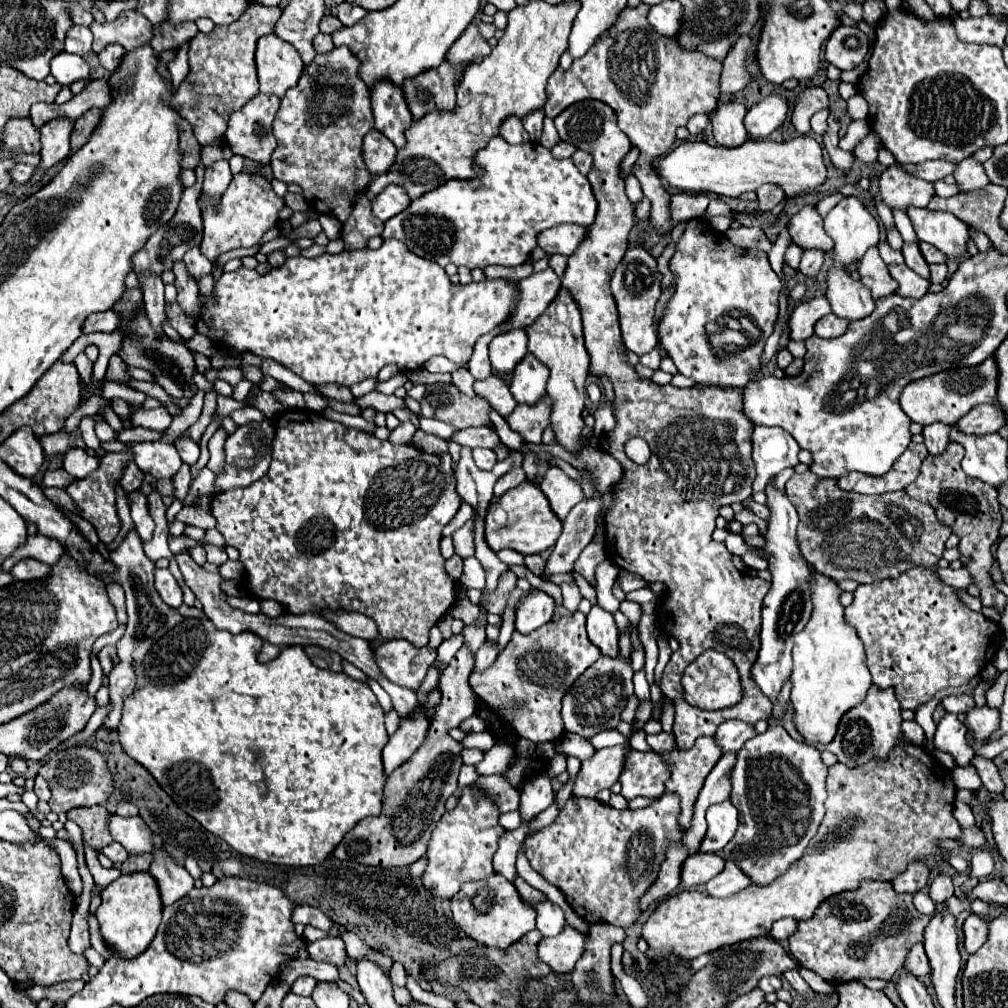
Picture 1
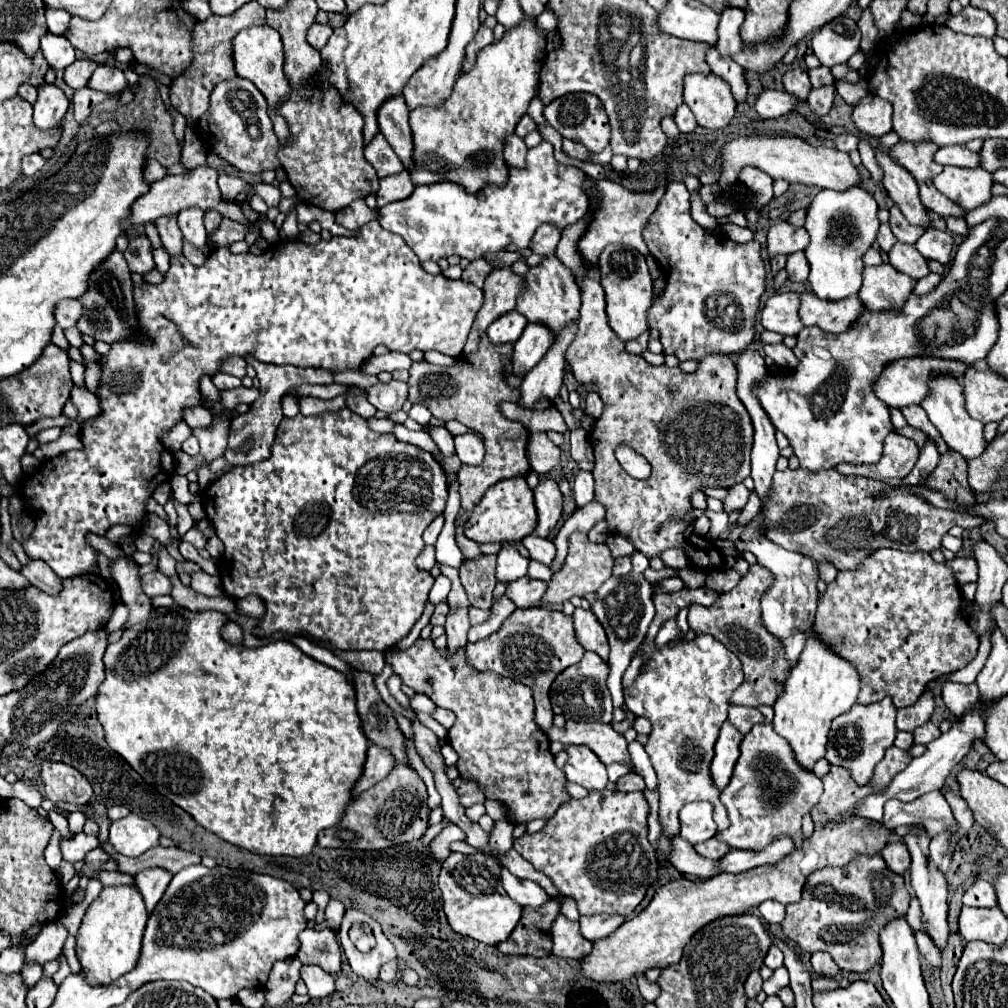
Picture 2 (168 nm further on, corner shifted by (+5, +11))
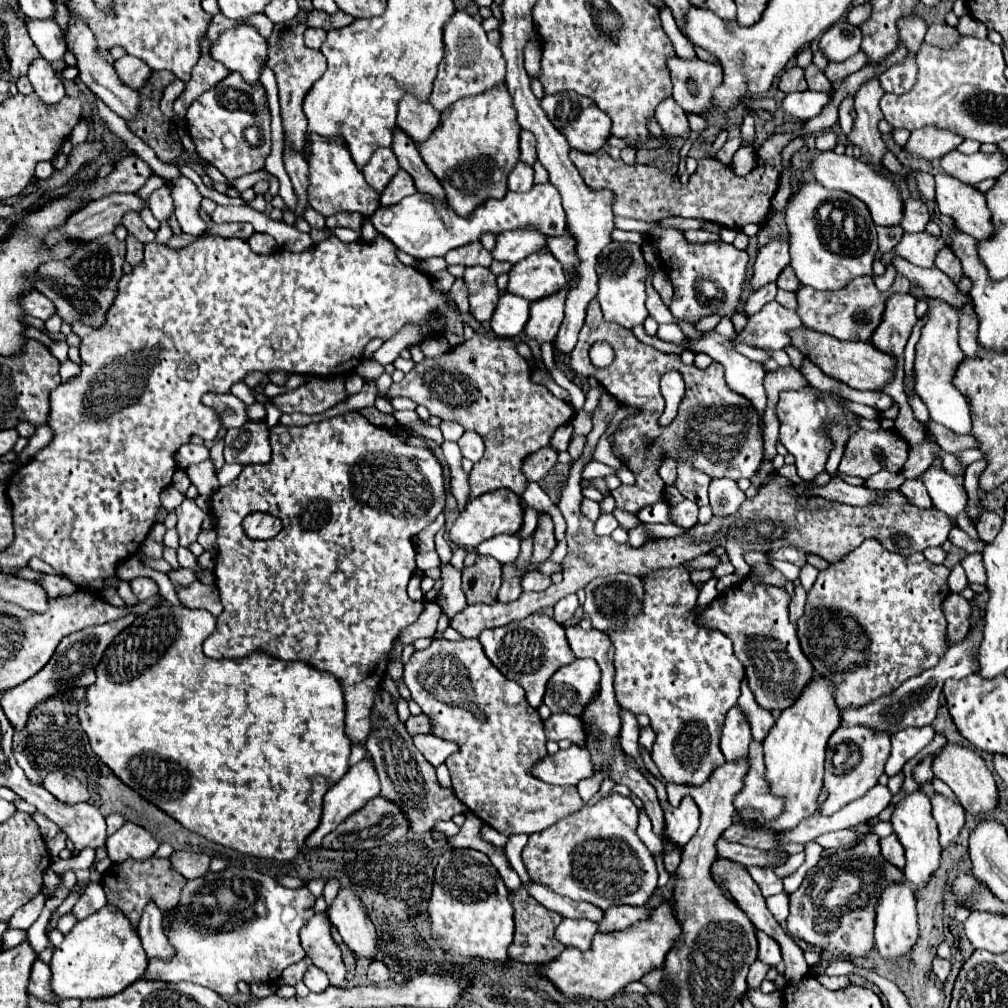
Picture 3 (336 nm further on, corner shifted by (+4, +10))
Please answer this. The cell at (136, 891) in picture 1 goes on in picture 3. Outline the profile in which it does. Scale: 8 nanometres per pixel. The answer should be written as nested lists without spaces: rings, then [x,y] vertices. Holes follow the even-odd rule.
[[[103,907],[101,911],[97,911],[95,915],[87,917],[85,921],[79,921],[63,939],[63,943],[59,947],[55,947],[53,959],[49,963],[51,967],[51,991],[55,995],[55,1001],[63,1001],[63,999],[97,999],[97,997],[111,997],[121,993],[125,987],[129,987],[131,983],[139,981],[145,971],[147,971],[149,959],[145,957],[145,951],[141,947],[141,939],[139,935],[133,931],[129,919],[125,919],[125,915],[121,915],[121,911],[117,911],[117,907]]]

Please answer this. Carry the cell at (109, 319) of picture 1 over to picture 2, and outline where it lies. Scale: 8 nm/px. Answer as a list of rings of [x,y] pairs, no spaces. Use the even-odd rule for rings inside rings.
[[[68,300],[68,302],[60,302],[60,306],[56,306],[56,322],[58,326],[72,328],[78,324],[78,320],[84,314],[84,306],[78,300]]]

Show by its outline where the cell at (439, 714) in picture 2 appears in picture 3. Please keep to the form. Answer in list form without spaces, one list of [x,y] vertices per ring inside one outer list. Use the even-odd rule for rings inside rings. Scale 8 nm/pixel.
[[[411,715],[411,717],[407,719],[405,727],[407,727],[407,733],[409,733],[411,737],[415,737],[415,735],[419,735],[419,733],[429,733],[429,731],[431,731],[429,719],[425,719],[425,715],[417,715],[417,717]]]

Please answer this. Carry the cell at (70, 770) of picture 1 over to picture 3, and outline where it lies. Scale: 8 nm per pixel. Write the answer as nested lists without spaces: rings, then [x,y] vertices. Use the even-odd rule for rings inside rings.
[[[55,771],[55,773],[49,773],[43,783],[45,783],[45,789],[63,803],[81,803],[89,799],[87,787],[71,775]]]

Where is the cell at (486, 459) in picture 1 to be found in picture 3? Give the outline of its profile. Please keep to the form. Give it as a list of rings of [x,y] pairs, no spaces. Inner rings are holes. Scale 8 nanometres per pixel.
[[[465,431],[465,433],[459,437],[457,445],[459,445],[459,449],[461,449],[461,455],[463,455],[465,459],[471,459],[473,463],[483,457],[483,449],[485,449],[485,447],[483,447],[483,439],[481,439],[477,433],[473,433],[473,431]]]

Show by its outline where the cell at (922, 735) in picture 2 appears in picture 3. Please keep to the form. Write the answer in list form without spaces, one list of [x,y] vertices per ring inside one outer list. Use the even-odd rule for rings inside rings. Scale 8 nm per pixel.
[[[933,727],[897,731],[897,735],[891,737],[891,755],[885,763],[885,775],[889,777],[897,775],[911,757],[915,757],[925,745],[933,741],[933,737],[935,737]]]

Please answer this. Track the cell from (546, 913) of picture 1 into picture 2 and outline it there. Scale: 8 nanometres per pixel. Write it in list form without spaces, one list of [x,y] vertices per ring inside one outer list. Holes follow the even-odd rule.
[[[502,870],[502,886],[508,892],[508,896],[518,902],[520,906],[530,906],[530,908],[540,908],[552,898],[546,894],[546,890],[534,882],[534,880],[520,880],[512,876],[508,870]]]

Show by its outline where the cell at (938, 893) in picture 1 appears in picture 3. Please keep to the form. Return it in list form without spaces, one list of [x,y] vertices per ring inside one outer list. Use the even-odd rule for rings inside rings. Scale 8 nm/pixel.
[[[939,793],[931,795],[931,805],[933,817],[939,825],[939,843],[941,847],[947,847],[965,825],[965,811],[957,801],[943,797]]]

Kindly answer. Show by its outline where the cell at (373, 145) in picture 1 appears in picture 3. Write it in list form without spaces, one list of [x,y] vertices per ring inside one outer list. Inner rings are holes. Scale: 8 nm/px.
[[[379,147],[371,161],[363,167],[363,175],[365,181],[381,195],[383,189],[387,187],[387,183],[393,179],[393,175],[399,171],[399,163],[395,153],[389,147]]]

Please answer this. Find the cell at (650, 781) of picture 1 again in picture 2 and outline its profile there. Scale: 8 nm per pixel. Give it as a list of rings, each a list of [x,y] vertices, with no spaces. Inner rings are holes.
[[[566,722],[566,728],[560,730],[552,726],[552,730],[546,732],[552,742],[562,744],[586,744],[588,748],[598,754],[598,758],[604,764],[622,762],[630,766],[630,772],[636,772],[632,764],[632,756],[628,754],[628,742],[626,738],[616,732],[610,724],[596,724],[596,722]]]

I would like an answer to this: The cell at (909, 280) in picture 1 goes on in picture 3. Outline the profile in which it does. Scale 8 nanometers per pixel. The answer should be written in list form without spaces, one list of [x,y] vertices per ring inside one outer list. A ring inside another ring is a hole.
[[[927,231],[905,233],[895,253],[917,267],[935,267],[935,257],[945,245],[943,237],[933,237]]]

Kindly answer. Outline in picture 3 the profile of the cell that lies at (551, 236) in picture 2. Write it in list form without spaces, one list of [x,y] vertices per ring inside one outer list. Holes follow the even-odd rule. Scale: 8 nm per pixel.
[[[503,231],[501,235],[497,235],[497,243],[491,255],[497,261],[517,263],[519,259],[525,259],[525,255],[531,255],[541,247],[545,247],[545,235],[541,235],[539,231]]]

